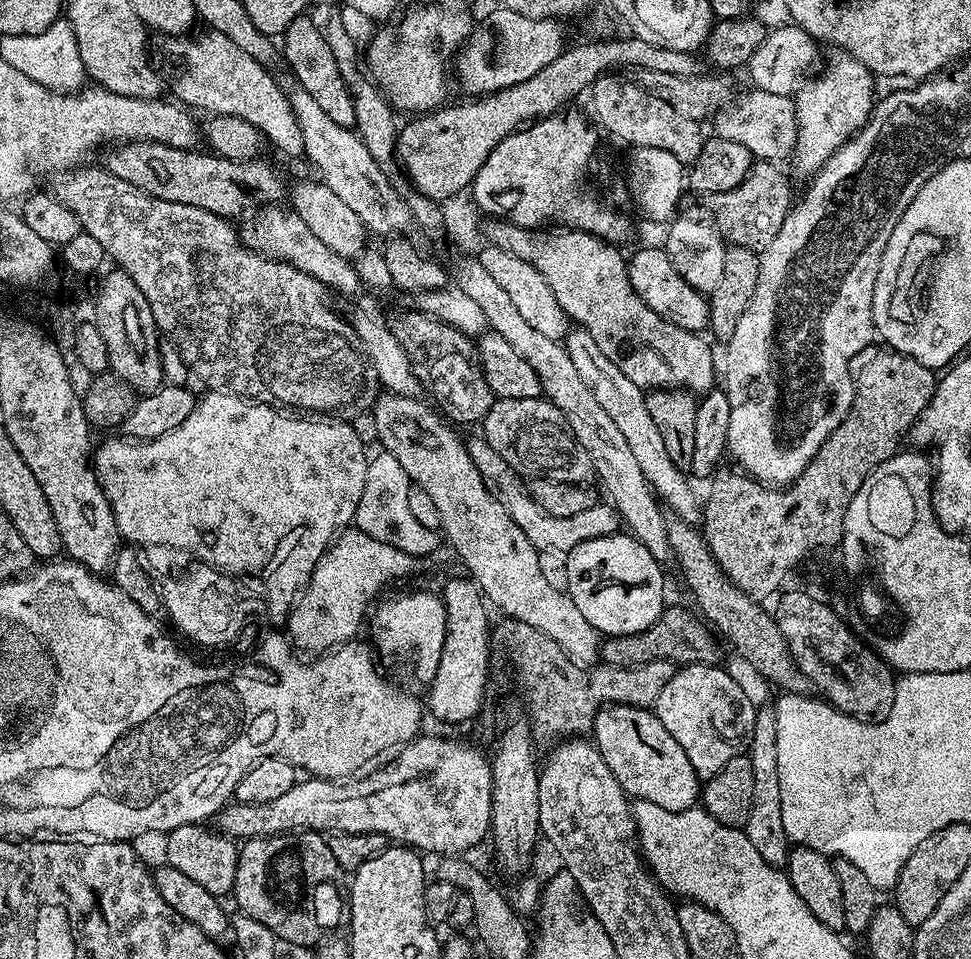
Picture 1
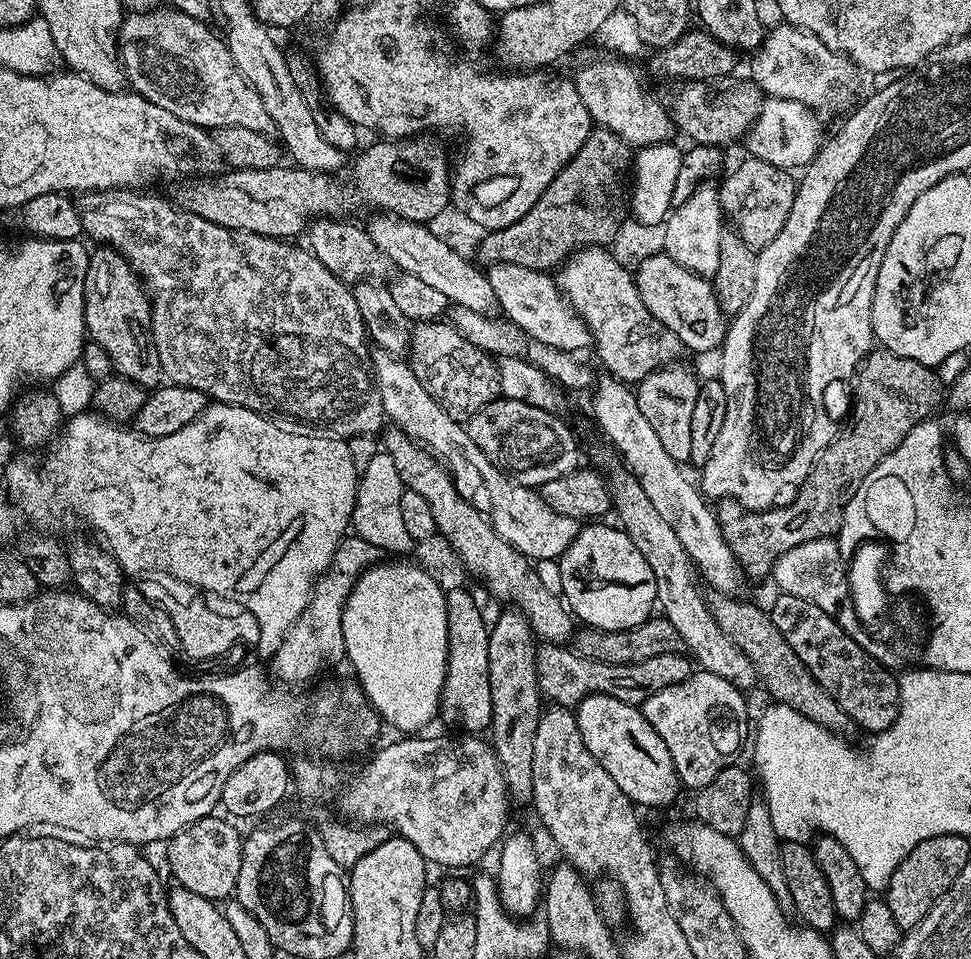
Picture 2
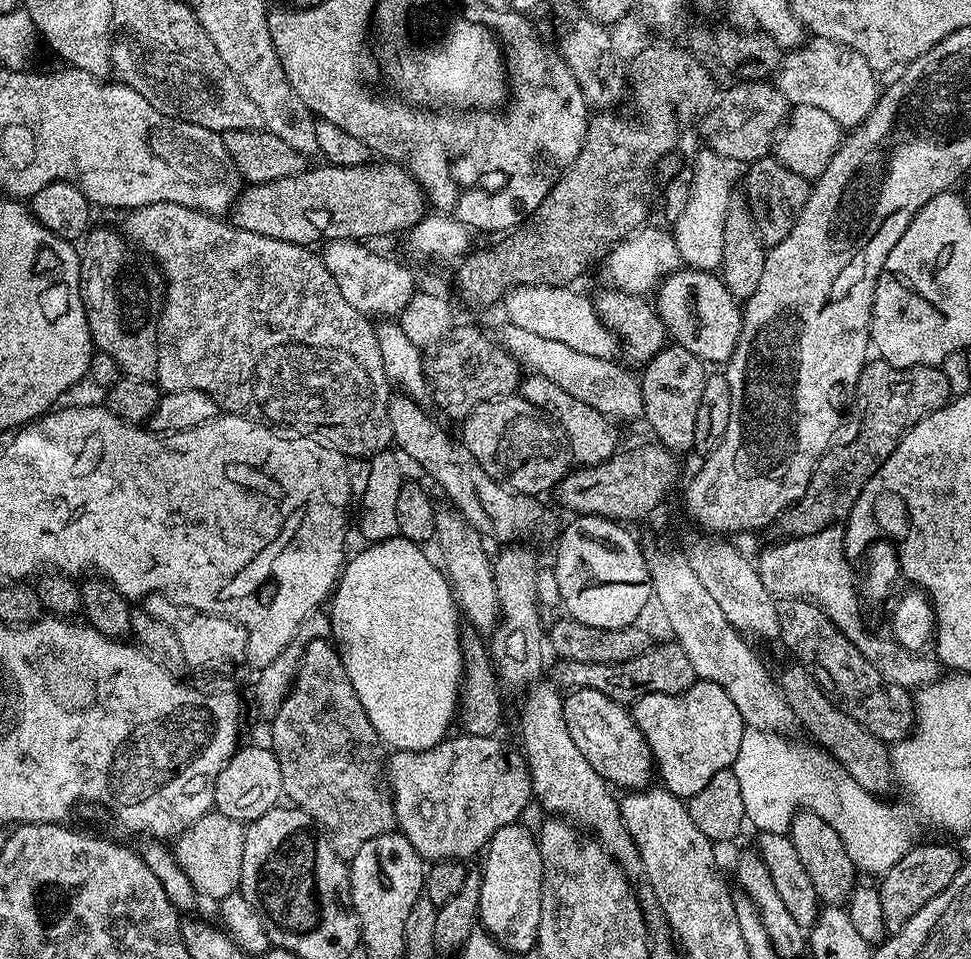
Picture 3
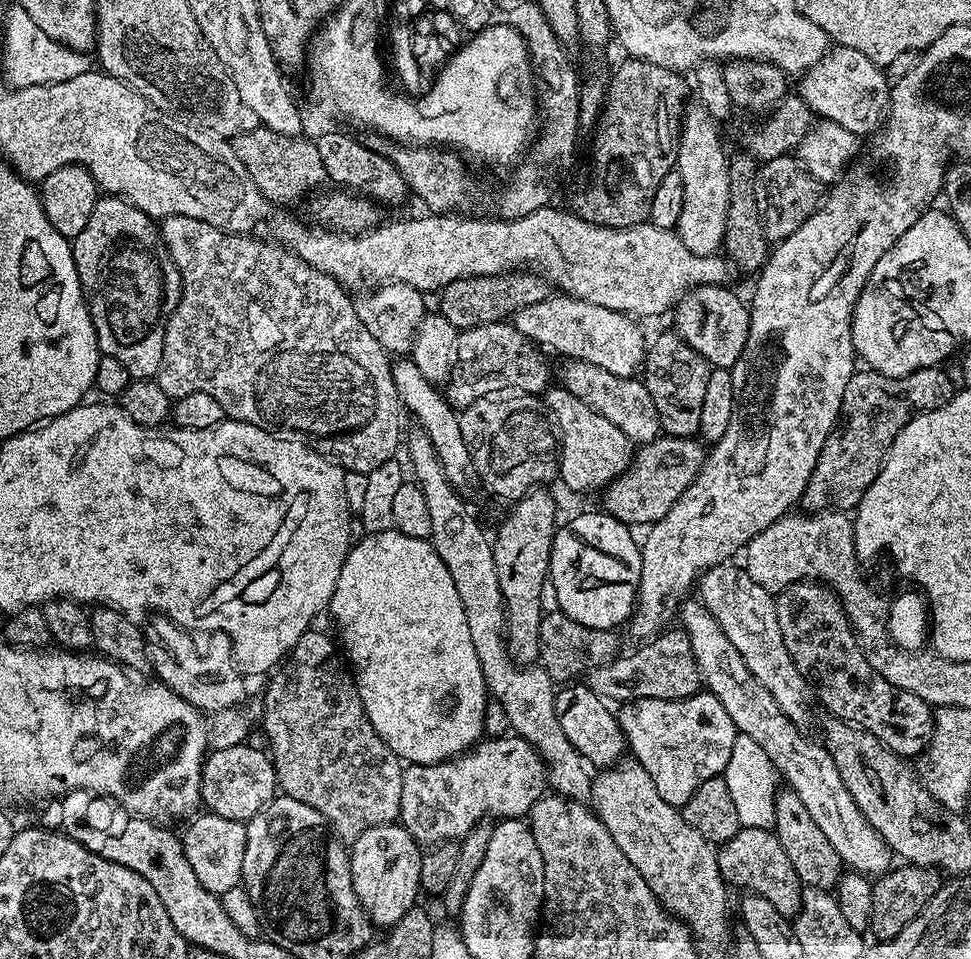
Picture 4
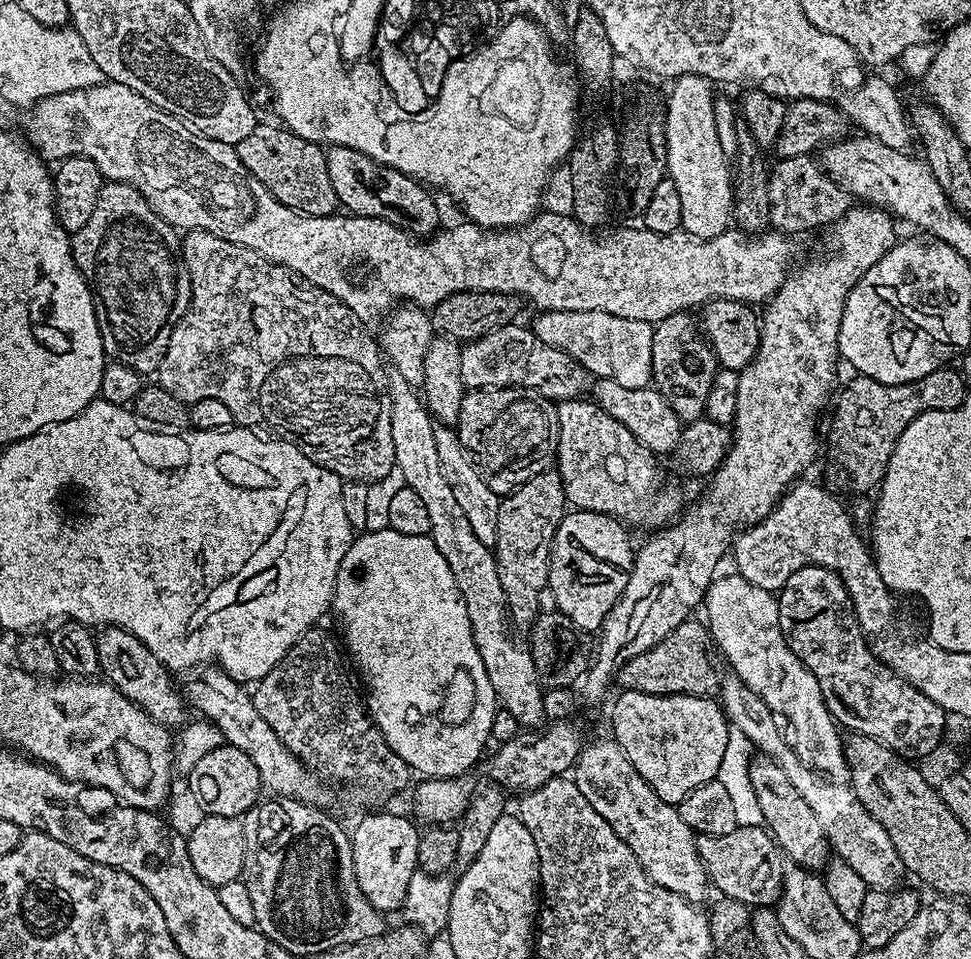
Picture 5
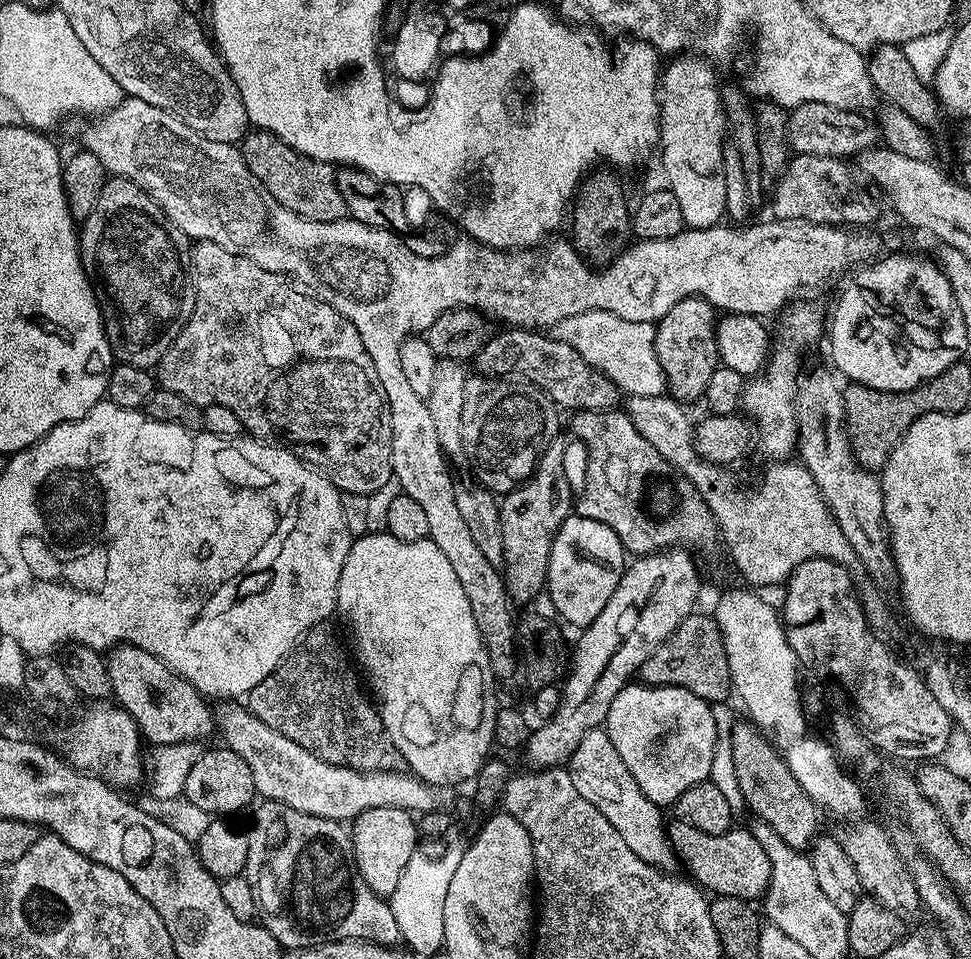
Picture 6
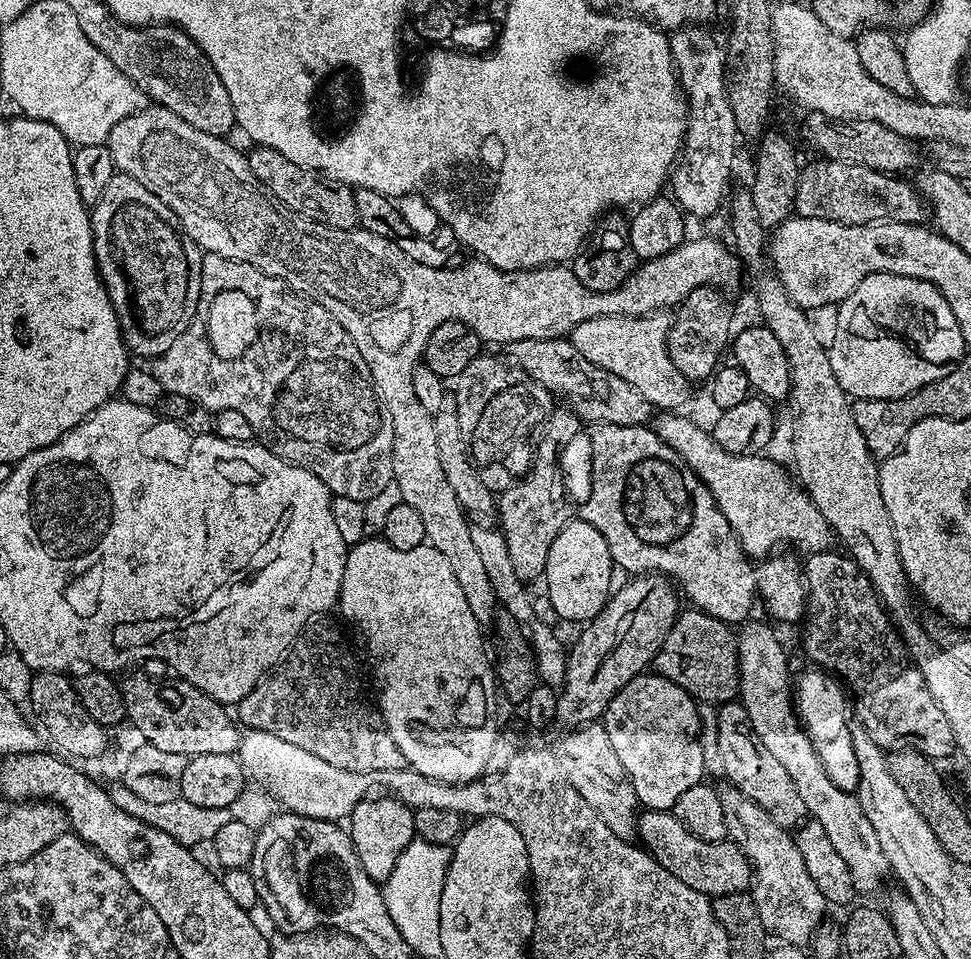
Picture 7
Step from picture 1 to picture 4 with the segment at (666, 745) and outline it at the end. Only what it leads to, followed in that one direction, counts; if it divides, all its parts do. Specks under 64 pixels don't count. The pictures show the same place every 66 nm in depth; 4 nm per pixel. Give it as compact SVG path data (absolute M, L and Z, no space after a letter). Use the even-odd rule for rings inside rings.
M584 682L569 683L556 693L556 713L562 734L570 738L570 742L589 765L597 764L597 769L600 770L611 768L626 752L624 731L620 729L617 713L613 709L611 712L607 707L611 708L604 697L590 690Z

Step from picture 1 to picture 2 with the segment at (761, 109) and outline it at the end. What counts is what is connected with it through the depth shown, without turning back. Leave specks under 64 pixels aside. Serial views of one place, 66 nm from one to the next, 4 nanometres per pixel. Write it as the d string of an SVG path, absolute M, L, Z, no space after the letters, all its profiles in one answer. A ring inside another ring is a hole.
M765 99L762 110L746 137L747 155L753 160L770 162L770 166L775 168L807 169L822 147L820 120L816 116L819 115L802 102Z

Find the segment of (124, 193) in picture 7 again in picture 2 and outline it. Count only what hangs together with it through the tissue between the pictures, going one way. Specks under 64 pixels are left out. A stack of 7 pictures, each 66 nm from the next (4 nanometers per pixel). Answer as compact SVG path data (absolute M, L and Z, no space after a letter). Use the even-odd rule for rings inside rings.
M100 246L88 258L88 273L84 279L84 326L91 343L102 346L110 354L113 369L127 380L152 390L161 383L162 373L158 350L152 341L152 301L148 299L141 277L128 265L128 259L111 246Z

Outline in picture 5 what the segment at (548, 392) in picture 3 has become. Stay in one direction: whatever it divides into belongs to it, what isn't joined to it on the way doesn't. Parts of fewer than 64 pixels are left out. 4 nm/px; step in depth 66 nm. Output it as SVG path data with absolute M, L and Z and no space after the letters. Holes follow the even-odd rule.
M588 398L561 400L556 404L558 414L558 446L556 447L556 464L564 480L564 499L573 509L581 512L601 512L612 516L629 529L645 528L651 534L668 527L681 515L680 496L674 489L664 492L664 500L660 500L660 468L656 465L657 457L618 418L610 418L606 410L602 410Z

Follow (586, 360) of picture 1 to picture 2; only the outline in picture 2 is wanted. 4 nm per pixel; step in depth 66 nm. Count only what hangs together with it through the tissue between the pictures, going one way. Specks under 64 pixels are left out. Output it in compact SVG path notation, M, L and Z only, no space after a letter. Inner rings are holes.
M612 378L599 384L594 388L596 397L592 400L592 412L601 430L608 435L607 443L618 453L642 490L646 490L646 498L650 498L654 510L658 510L670 525L670 530L678 534L678 542L682 542L689 560L699 571L700 568L704 571L705 578L716 587L715 591L720 594L739 593L739 588L746 584L746 577L722 534L715 511L711 507L708 509L709 501L704 493L694 483L693 477L691 480L680 469L683 467L666 454L654 426L650 426L650 418L642 418L642 410L638 410L635 391Z

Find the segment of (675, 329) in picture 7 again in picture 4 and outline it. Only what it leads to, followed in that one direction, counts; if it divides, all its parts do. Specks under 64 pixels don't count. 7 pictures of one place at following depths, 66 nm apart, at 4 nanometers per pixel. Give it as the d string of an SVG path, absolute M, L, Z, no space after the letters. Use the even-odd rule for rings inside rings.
M675 330L664 332L649 343L642 365L642 379L654 406L658 409L661 429L670 436L695 437L702 422L702 401L706 398L706 382L712 368L708 360L692 349Z

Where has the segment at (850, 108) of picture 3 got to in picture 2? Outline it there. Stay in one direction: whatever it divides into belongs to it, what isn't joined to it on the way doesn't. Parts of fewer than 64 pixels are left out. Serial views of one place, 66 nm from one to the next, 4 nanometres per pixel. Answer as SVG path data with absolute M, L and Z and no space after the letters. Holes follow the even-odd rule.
M780 22L773 32L771 29L753 56L756 57L752 60L750 76L765 97L802 102L813 110L834 107L858 75L856 65L848 57L832 52L822 38L787 22Z

